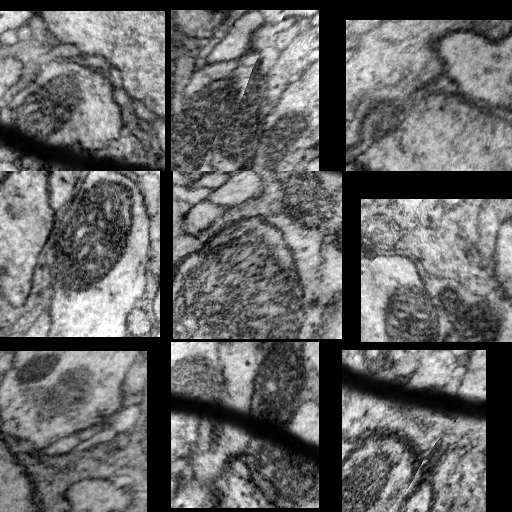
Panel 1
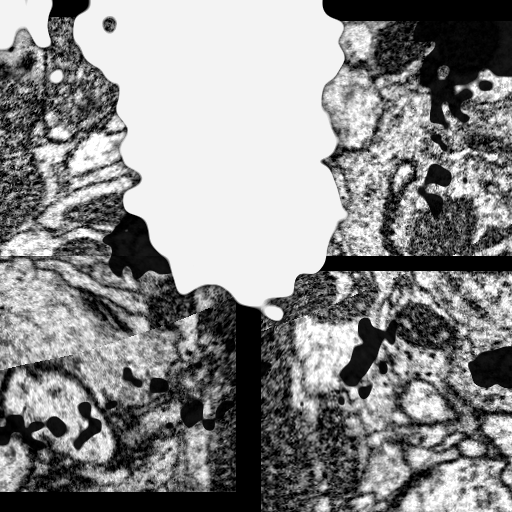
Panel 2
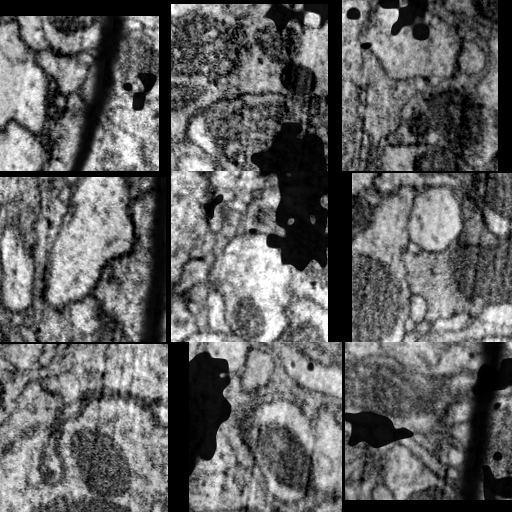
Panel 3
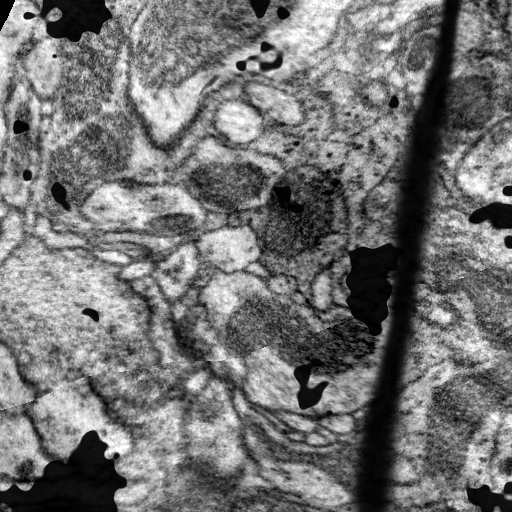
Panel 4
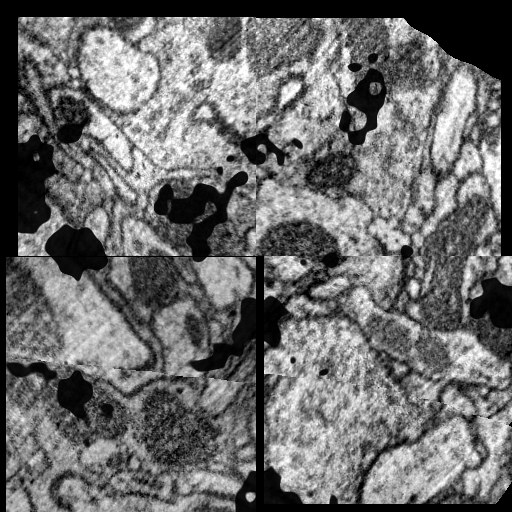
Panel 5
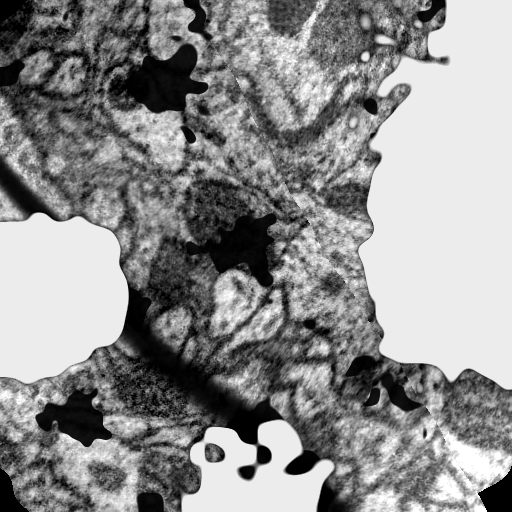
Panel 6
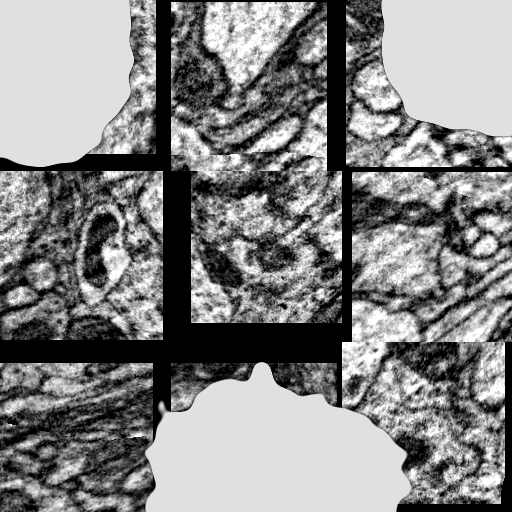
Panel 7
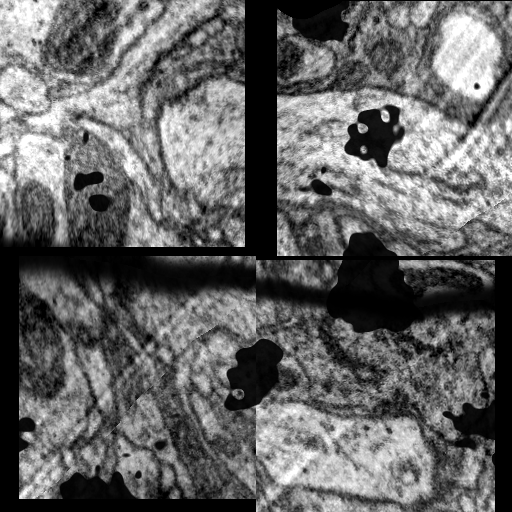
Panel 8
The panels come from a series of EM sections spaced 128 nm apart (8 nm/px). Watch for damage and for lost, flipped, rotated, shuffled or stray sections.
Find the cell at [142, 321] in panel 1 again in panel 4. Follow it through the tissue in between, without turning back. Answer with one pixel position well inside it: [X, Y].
[369, 18]

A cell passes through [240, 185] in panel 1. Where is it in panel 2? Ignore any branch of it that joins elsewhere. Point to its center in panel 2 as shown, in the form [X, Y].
[92, 151]

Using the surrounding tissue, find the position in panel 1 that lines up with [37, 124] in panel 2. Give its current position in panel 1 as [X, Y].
[282, 199]

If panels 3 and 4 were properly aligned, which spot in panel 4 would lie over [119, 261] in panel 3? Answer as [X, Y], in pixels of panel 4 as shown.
[14, 360]

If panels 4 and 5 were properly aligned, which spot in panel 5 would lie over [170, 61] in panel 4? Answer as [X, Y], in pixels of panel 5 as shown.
[37, 312]

